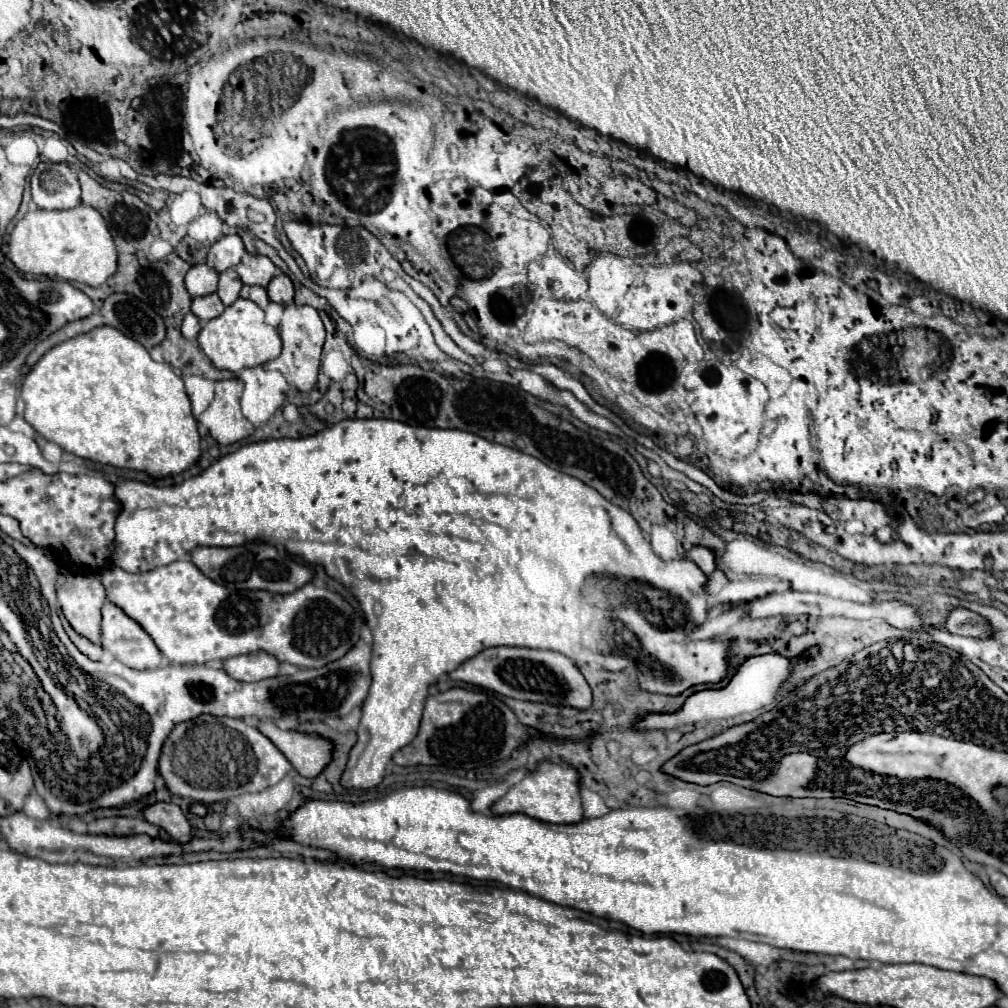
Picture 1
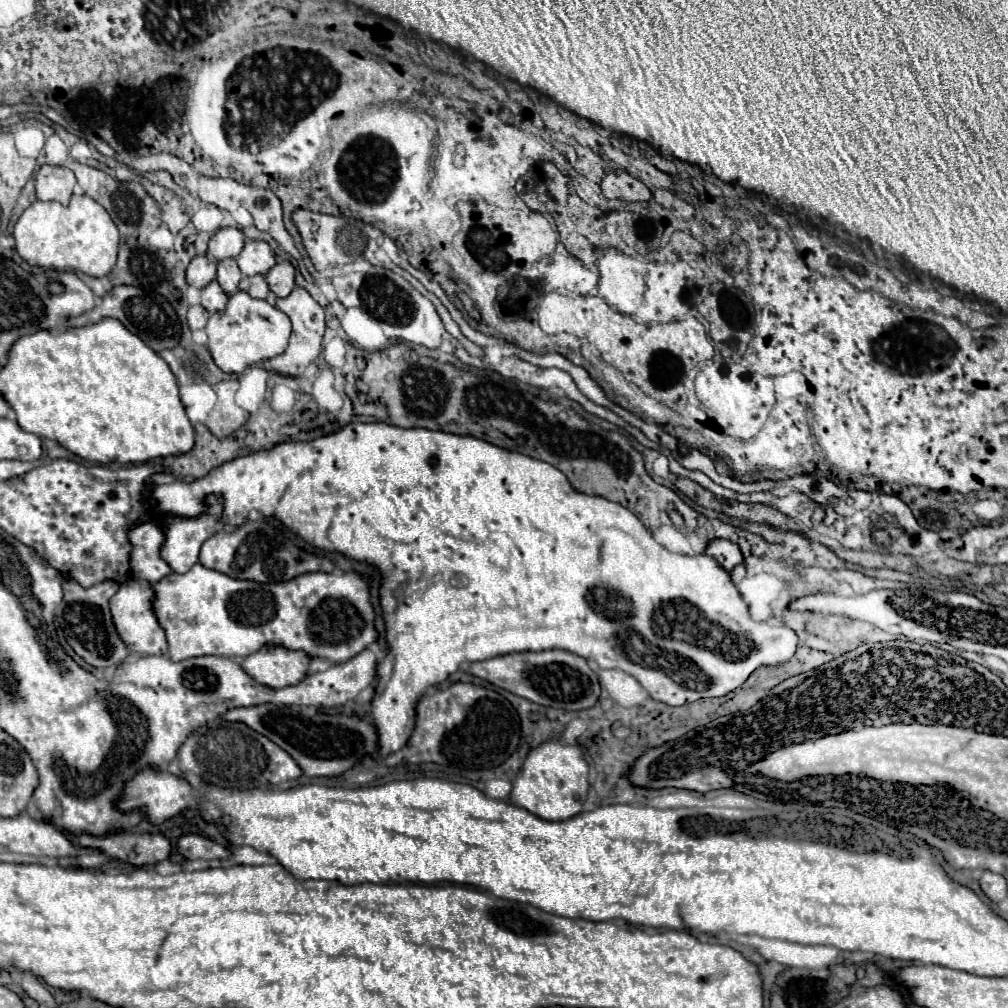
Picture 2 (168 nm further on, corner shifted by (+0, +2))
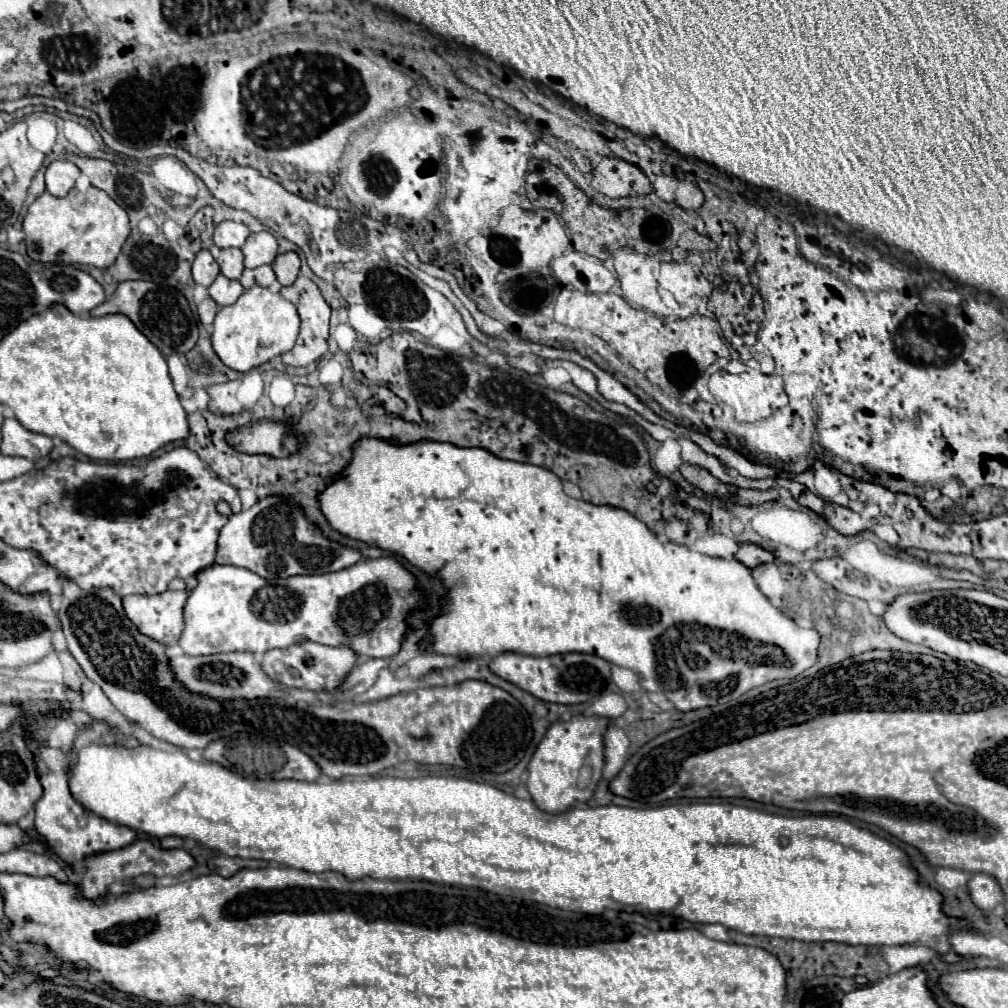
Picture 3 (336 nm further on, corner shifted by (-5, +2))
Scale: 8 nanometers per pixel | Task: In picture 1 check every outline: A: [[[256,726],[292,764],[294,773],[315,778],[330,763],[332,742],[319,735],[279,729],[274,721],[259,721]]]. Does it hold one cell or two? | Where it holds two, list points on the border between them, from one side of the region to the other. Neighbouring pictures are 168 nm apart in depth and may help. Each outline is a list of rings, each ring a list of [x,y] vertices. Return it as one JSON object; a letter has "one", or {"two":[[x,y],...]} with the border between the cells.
{"A":"one"}

